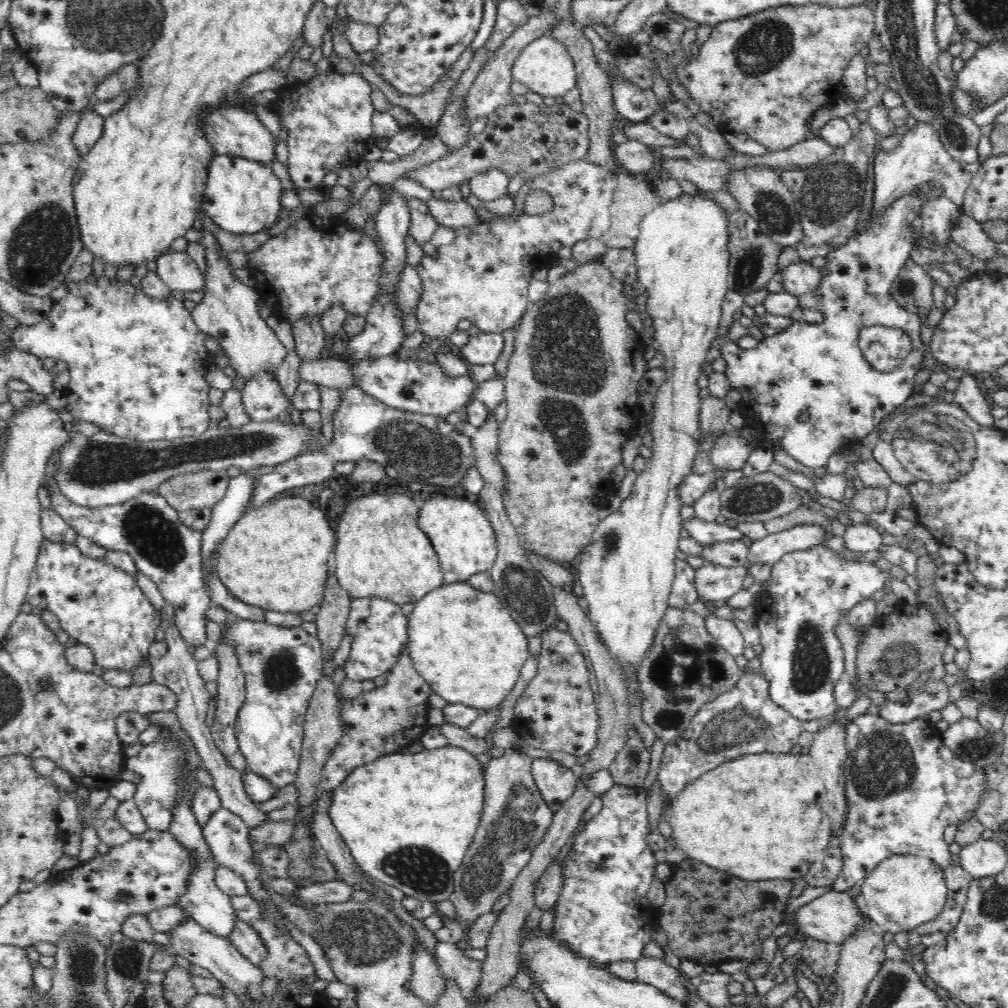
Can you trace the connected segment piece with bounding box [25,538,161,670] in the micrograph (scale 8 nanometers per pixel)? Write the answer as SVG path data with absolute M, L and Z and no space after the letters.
M44 538L29 578L25 602L54 613L60 619L61 628L68 632L69 636L73 636L78 643L85 644L93 650L95 661L102 668L132 670L142 660L142 656L150 659L148 650L156 641L156 628L161 626L159 611L152 607L134 578L135 575L128 574L103 558L90 558L82 554L75 542L52 542Z

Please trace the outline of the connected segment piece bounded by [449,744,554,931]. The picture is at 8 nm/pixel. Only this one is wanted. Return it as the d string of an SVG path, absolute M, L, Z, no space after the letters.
M521 746L506 748L500 757L492 757L485 770L485 803L483 814L478 826L478 831L469 850L462 861L460 869L452 874L454 891L450 895L450 900L456 907L457 920L463 930L468 931L468 926L473 924L480 914L488 913L492 910L492 904L508 892L521 874L522 868L526 867L526 862L530 861L534 848L541 844L544 834L551 826L554 814L546 805L544 797L536 786L531 773L532 758Z

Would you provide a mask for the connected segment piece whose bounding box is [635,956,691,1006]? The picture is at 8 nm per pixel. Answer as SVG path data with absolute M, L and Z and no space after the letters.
M643 956L635 963L635 971L636 981L648 983L658 988L666 996L688 1006L691 992L686 987L680 970L665 964L660 958Z

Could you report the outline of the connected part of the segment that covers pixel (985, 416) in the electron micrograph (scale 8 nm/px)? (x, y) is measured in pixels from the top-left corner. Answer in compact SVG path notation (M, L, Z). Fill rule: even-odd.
M964 376L960 387L955 391L955 404L958 404L958 407L962 408L970 419L976 421L980 426L992 426L996 420L992 415L992 402L980 394L977 383L977 376Z

